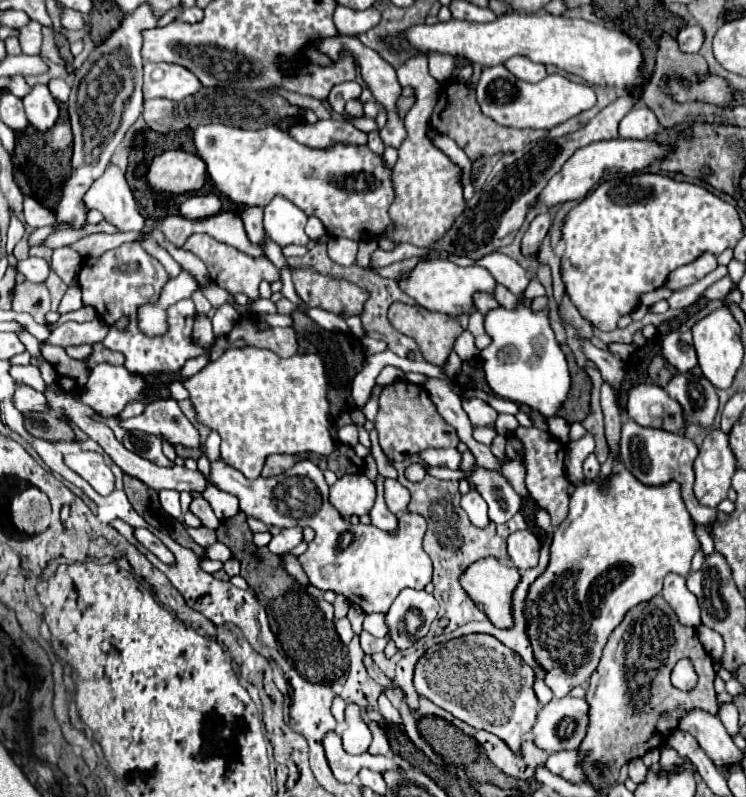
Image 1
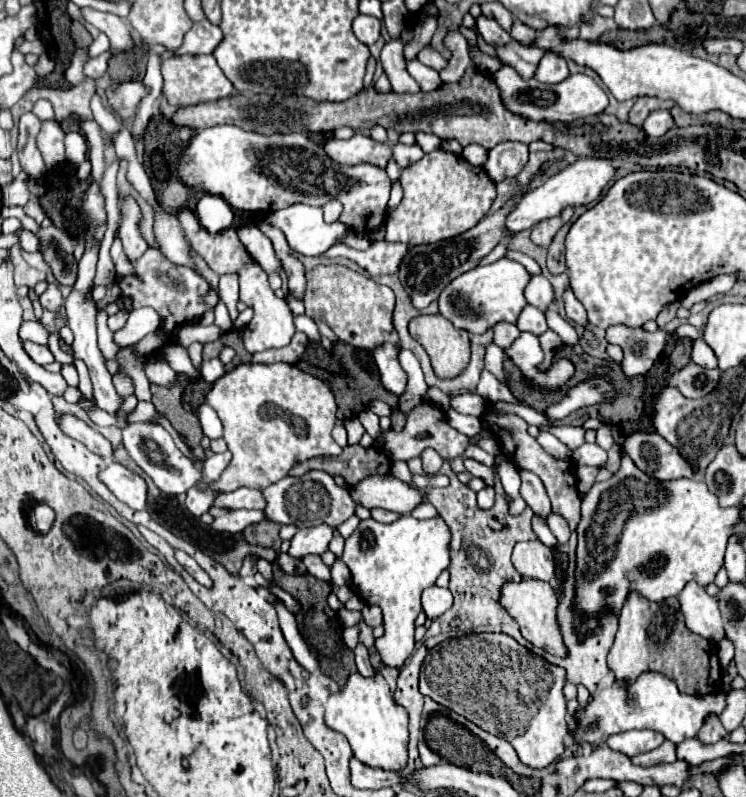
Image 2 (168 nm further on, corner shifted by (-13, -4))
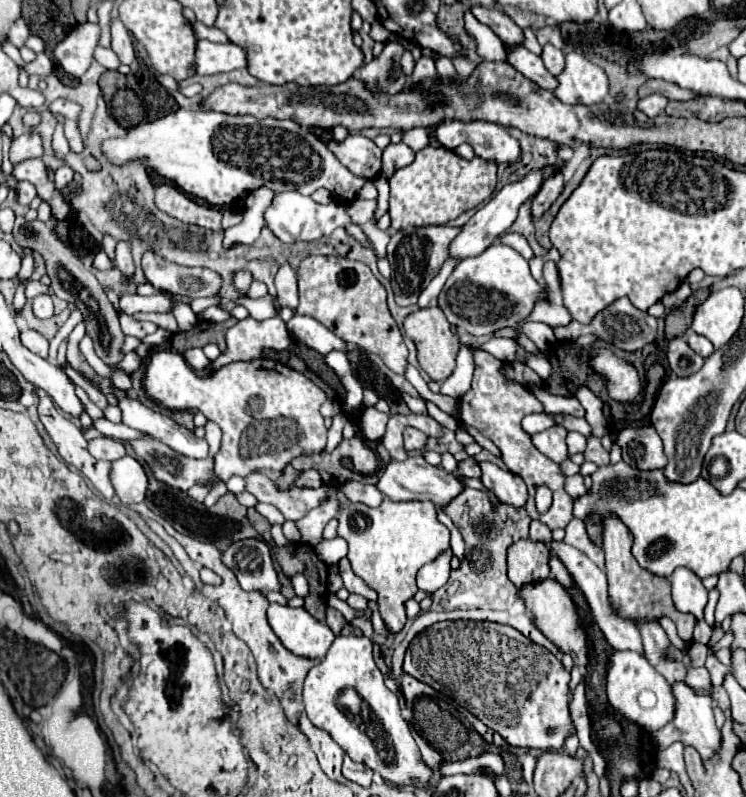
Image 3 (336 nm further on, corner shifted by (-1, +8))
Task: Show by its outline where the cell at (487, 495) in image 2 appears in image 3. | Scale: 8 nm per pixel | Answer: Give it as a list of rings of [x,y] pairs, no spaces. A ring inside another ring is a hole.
[[[467,458],[463,462],[459,462],[459,470],[457,470],[461,476],[467,476],[467,478],[479,478],[481,476],[481,470],[479,470],[479,464],[473,460],[473,458]]]

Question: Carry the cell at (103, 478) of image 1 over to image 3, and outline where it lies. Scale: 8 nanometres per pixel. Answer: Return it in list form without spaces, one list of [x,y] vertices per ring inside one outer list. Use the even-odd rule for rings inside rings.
[[[123,456],[111,462],[111,484],[123,504],[143,502],[147,490],[147,476],[143,466],[133,456]]]

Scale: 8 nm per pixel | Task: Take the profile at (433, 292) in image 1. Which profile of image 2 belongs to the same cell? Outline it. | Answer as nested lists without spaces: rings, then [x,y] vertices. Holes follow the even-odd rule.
[[[501,258],[487,266],[477,266],[457,276],[441,292],[439,310],[455,328],[467,330],[471,334],[485,334],[499,322],[517,324],[519,312],[527,306],[523,290],[529,284],[529,278],[531,274],[525,270],[525,266],[509,258]]]

